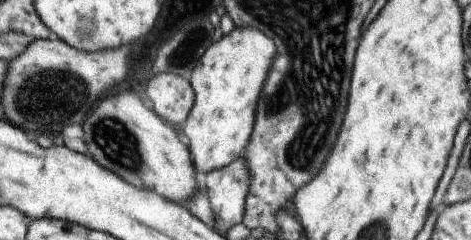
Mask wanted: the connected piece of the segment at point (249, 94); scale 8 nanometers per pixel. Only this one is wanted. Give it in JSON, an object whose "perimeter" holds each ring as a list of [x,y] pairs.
{"perimeter":[[[236,26],[209,46],[190,78],[196,89],[196,104],[189,114],[189,119],[182,126],[183,134],[189,140],[188,145],[197,171],[207,175],[244,157],[256,127],[257,104],[260,103],[261,93],[268,83],[276,55],[275,43],[253,26]]]}

